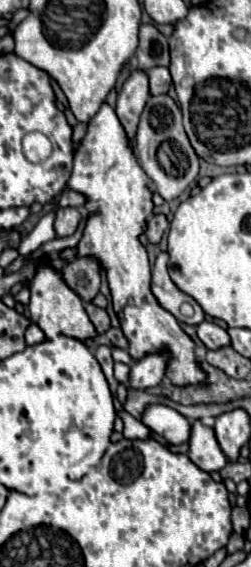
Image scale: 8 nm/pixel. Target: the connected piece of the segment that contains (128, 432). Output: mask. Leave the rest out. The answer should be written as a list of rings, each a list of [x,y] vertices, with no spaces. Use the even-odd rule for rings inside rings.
[[[121,412],[119,414],[121,418],[123,418],[123,422],[125,422],[125,428],[123,428],[123,436],[125,438],[149,438],[149,428],[147,426],[143,426],[137,418],[133,418],[133,416],[129,416],[127,412]]]

